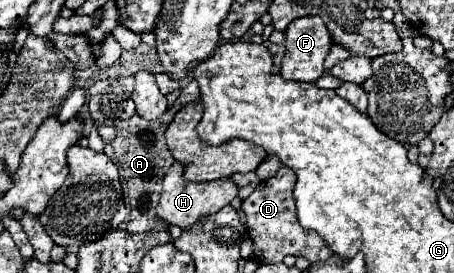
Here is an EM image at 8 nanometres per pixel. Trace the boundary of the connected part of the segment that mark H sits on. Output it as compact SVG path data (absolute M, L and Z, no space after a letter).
M175 162L163 178L163 192L161 192L161 200L157 206L157 214L169 224L189 230L195 222L201 222L201 218L205 218L207 214L215 214L219 208L227 206L237 196L237 184L231 178L219 178L213 182L195 184L195 182L187 182L183 178L183 172L185 172L185 166Z

